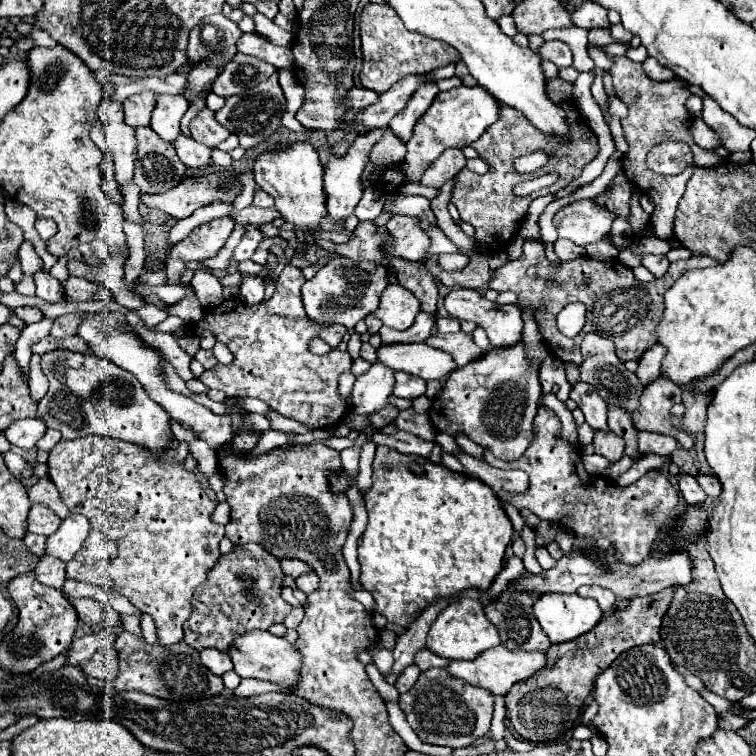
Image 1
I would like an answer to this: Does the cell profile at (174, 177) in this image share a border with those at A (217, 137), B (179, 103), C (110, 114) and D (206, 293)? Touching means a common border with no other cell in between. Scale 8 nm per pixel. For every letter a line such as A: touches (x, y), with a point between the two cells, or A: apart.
A: apart
B: touches (159, 135)
C: touches (136, 153)
D: apart

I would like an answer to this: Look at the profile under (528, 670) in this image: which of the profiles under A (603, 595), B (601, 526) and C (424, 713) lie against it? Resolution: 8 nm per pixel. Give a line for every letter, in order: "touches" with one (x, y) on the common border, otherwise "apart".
A: apart
B: apart
C: touches (468, 682)

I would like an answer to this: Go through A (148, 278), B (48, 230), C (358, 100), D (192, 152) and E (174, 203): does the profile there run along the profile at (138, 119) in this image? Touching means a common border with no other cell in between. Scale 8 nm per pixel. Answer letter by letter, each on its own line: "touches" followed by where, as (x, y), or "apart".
A: apart
B: apart
C: apart
D: apart
E: apart

